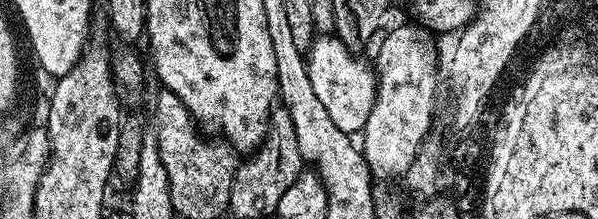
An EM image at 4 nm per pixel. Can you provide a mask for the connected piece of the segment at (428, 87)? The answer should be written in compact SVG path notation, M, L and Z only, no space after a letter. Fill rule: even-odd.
M399 26L389 31L373 61L377 71L375 103L361 131L361 149L376 179L402 179L430 135L427 133L435 112L435 74L427 46L419 39L420 31L415 30Z

